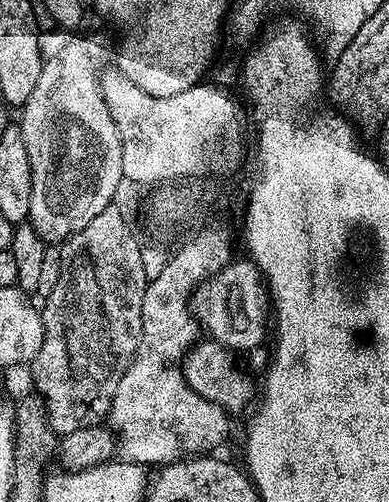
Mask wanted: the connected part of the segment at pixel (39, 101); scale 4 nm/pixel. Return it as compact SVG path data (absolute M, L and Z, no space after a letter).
M83 35L80 39L71 39L56 55L46 56L41 77L37 80L37 86L33 89L33 94L29 96L29 101L21 108L23 120L18 120L17 125L23 130L25 137L25 149L29 149L29 165L31 166L31 192L29 193L29 222L34 227L35 232L41 236L48 244L59 245L64 239L69 238L73 233L85 229L101 209L112 206L116 202L115 194L119 191L119 186L124 186L123 166L121 165L121 137L117 133L117 125L113 125L113 117L109 117L109 105L105 105L105 97L99 88L99 76L108 66L107 47L99 39L94 39L91 35Z

